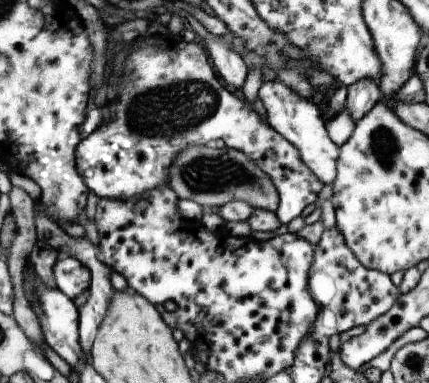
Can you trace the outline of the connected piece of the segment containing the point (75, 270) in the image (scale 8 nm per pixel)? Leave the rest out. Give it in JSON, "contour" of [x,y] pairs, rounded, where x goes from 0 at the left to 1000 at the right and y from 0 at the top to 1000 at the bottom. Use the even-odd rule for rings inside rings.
{"contour":[[[154,666],[124,692],[128,749],[168,786],[212,742],[212,708],[186,679]]]}

